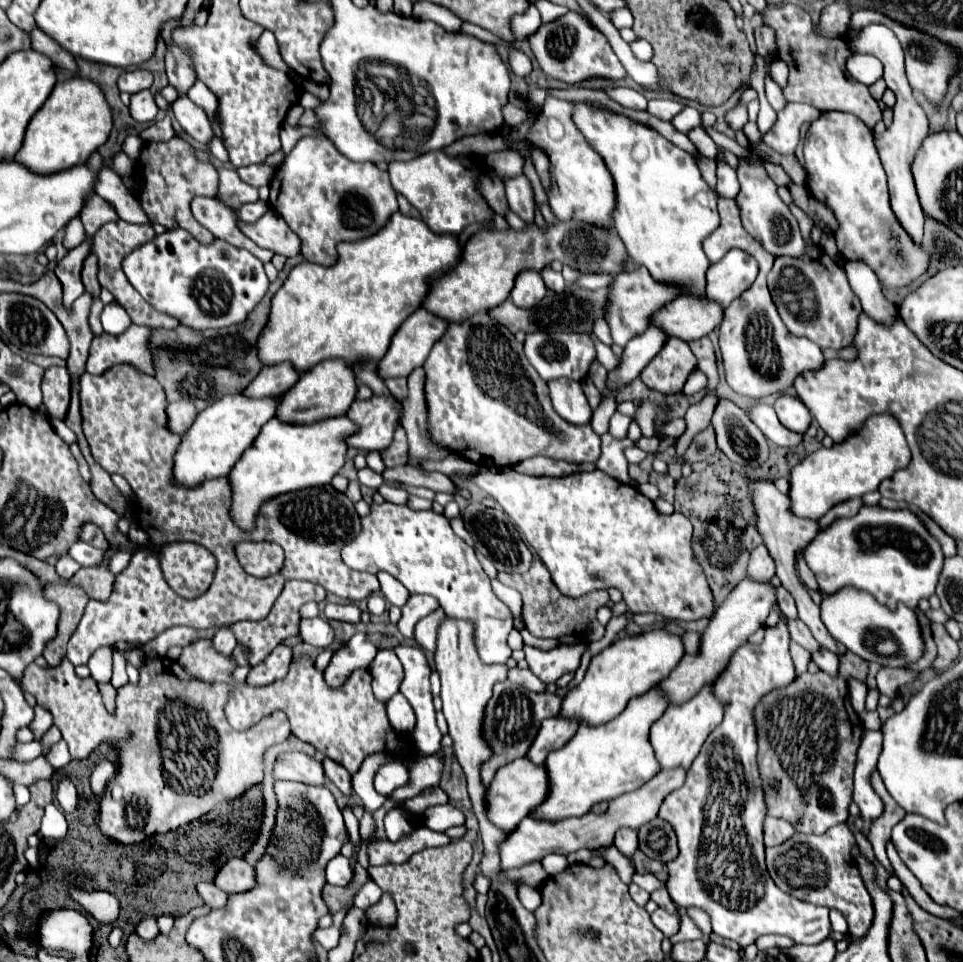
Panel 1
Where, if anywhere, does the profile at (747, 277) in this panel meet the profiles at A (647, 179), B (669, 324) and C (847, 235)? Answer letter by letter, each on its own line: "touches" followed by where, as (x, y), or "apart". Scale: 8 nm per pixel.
A: touches (705, 280)
B: touches (716, 301)
C: apart

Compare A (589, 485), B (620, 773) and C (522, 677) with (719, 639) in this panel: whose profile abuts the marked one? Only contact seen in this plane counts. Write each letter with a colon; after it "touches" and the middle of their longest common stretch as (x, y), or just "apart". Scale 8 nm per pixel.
A: touches (713, 614)
B: touches (666, 694)
C: apart

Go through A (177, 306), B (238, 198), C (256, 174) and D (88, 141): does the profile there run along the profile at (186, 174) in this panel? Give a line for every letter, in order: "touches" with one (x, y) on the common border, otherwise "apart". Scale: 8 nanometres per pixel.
A: touches (191, 235)
B: touches (217, 184)
C: apart
D: apart

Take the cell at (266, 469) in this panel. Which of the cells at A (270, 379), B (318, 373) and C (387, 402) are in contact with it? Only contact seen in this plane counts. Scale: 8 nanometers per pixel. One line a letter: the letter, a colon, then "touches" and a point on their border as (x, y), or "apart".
A: apart
B: touches (309, 422)
C: touches (354, 433)

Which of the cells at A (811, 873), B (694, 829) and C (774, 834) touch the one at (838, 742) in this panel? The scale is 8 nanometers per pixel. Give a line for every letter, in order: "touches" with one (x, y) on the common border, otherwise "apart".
A: touches (822, 833)
B: touches (756, 739)
C: touches (783, 819)

